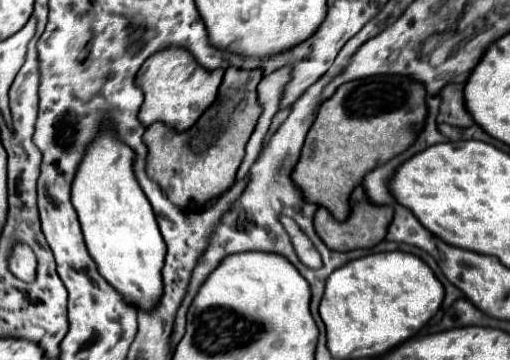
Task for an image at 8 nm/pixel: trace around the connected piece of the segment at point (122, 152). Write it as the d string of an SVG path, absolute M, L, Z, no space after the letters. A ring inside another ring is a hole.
M104 131L96 141L92 141L88 153L84 155L84 161L80 163L80 169L72 183L72 203L78 211L86 247L90 251L90 257L96 261L100 275L124 297L128 305L152 311L160 303L160 297L164 293L162 269L166 259L166 243L160 235L154 211L134 177L132 159L132 149L128 149L128 145L124 145L122 141L116 141L112 131Z

